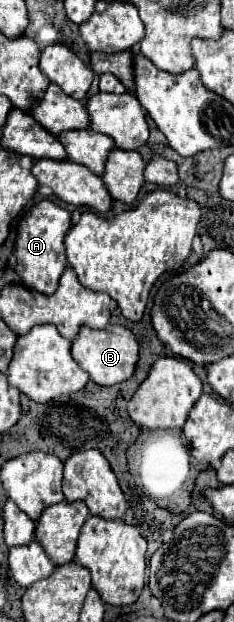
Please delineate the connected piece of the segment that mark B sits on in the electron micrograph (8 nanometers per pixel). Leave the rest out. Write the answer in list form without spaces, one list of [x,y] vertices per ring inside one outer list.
[[[108,325],[106,329],[100,329],[100,331],[82,327],[78,337],[72,341],[72,357],[90,375],[94,383],[116,385],[132,377],[138,361],[138,341],[130,329],[120,325]]]

